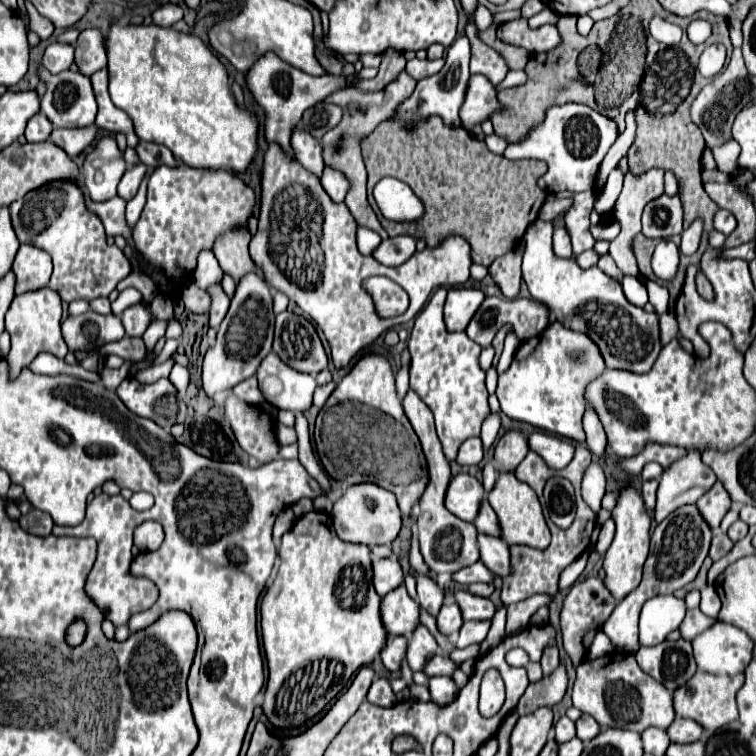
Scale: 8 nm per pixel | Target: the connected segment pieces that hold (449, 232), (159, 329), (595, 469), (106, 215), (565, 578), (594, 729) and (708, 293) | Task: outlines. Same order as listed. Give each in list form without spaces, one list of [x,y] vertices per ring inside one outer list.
[[[430,117],[430,121],[420,123],[414,131],[402,129],[398,121],[380,123],[374,133],[362,141],[362,155],[368,169],[368,201],[374,211],[376,203],[370,193],[370,185],[376,185],[382,177],[396,177],[412,187],[412,191],[424,201],[426,213],[418,223],[398,225],[386,221],[380,211],[378,219],[390,237],[412,235],[426,241],[426,247],[438,247],[446,237],[460,235],[472,247],[472,261],[480,265],[490,265],[494,259],[506,255],[524,237],[528,225],[538,217],[538,211],[546,199],[546,193],[538,187],[538,177],[546,171],[542,161],[508,161],[502,155],[492,153],[484,141],[472,137],[464,127],[446,127],[440,117]]]
[[[153,319],[142,336],[147,349],[153,349],[157,341],[165,336],[168,321]]]
[[[592,463],[584,475],[582,481],[582,497],[584,501],[590,505],[590,509],[594,509],[594,513],[598,513],[602,509],[602,497],[606,493],[606,479],[604,479],[604,471],[600,467],[600,463]]]
[[[86,197],[86,205],[90,211],[94,211],[104,227],[106,227],[106,235],[122,235],[124,239],[130,239],[130,231],[128,225],[124,223],[124,209],[126,209],[126,201],[122,201],[122,197],[114,197],[106,203],[92,203]]]
[[[582,553],[572,565],[568,565],[568,567],[562,571],[562,575],[560,575],[560,589],[568,589],[568,587],[580,577],[580,573],[582,573],[584,567],[586,567],[586,561],[588,561],[588,553]]]
[[[586,713],[576,721],[576,735],[578,735],[578,739],[582,739],[584,743],[590,741],[592,737],[596,737],[600,731],[602,731],[602,727],[598,725],[598,721],[594,721],[594,717],[590,717],[590,715],[586,715]]]
[[[699,271],[699,273],[697,274],[696,285],[699,294],[703,298],[707,300],[711,300],[714,298],[714,291],[712,285],[701,271]]]

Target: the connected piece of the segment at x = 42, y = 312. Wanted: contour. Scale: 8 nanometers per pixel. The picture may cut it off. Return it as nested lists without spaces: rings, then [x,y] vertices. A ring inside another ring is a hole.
[[[42,287],[42,289],[14,297],[14,301],[8,309],[8,315],[6,315],[6,331],[12,337],[12,349],[10,349],[10,355],[5,357],[7,363],[10,363],[10,367],[12,367],[14,375],[20,371],[20,367],[30,365],[32,359],[40,351],[50,351],[62,359],[68,355],[64,337],[60,333],[60,323],[62,323],[62,305],[60,305],[60,297],[58,297],[58,293],[54,293],[54,289]]]

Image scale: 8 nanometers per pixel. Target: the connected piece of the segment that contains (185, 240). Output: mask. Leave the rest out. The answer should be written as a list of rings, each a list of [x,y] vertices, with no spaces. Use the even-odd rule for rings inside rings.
[[[178,163],[176,167],[162,165],[162,167],[156,167],[154,173],[150,175],[150,181],[148,181],[148,201],[146,201],[146,207],[144,207],[144,211],[142,211],[142,215],[140,215],[140,221],[138,221],[136,227],[132,229],[132,239],[134,239],[136,251],[140,253],[140,257],[142,257],[150,267],[154,267],[154,269],[158,269],[158,271],[164,273],[164,277],[168,279],[170,291],[174,293],[174,295],[170,295],[170,297],[176,299],[176,297],[180,297],[180,287],[182,287],[182,283],[184,283],[184,277],[188,277],[188,275],[192,275],[192,273],[196,271],[196,261],[198,261],[200,251],[204,251],[204,249],[212,251],[216,239],[222,237],[226,231],[234,231],[234,229],[246,229],[246,231],[248,231],[248,219],[254,215],[254,205],[256,205],[256,193],[254,193],[254,189],[248,187],[242,179],[234,177],[234,175],[228,173],[228,171],[222,171],[222,169],[220,169],[220,171],[210,171],[210,169],[192,169],[192,167],[184,165],[184,163]]]

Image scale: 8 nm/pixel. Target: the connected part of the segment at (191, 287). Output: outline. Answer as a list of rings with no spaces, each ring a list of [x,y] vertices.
[[[188,281],[182,289],[186,289],[186,291],[182,291],[182,301],[188,311],[192,311],[192,313],[208,313],[210,311],[212,297],[206,289],[196,287],[194,281]]]

